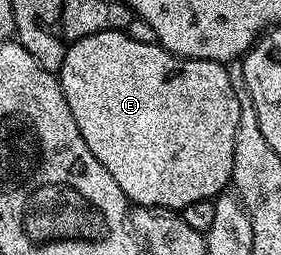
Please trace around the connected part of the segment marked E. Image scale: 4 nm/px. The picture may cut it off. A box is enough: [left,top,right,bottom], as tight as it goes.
[57,31,241,211]

